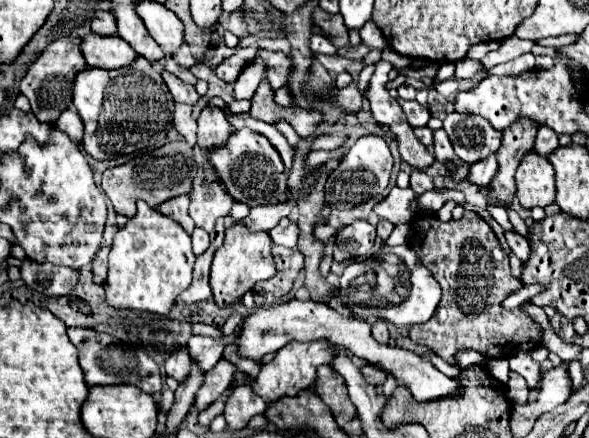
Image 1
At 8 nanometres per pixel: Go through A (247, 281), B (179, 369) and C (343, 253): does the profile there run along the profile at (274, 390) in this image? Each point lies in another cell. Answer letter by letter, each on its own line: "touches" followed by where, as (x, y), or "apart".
A: apart
B: apart
C: apart

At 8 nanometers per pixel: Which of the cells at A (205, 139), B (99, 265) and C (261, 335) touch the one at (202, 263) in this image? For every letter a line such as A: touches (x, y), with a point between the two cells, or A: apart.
A: apart
B: apart
C: apart

